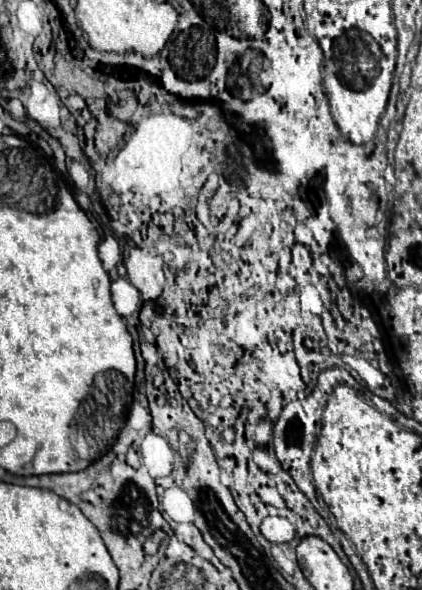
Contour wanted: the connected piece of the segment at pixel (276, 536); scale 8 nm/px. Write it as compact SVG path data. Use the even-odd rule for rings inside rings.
M269 516L261 524L261 534L273 544L283 544L283 542L291 542L295 538L295 526L287 518Z

